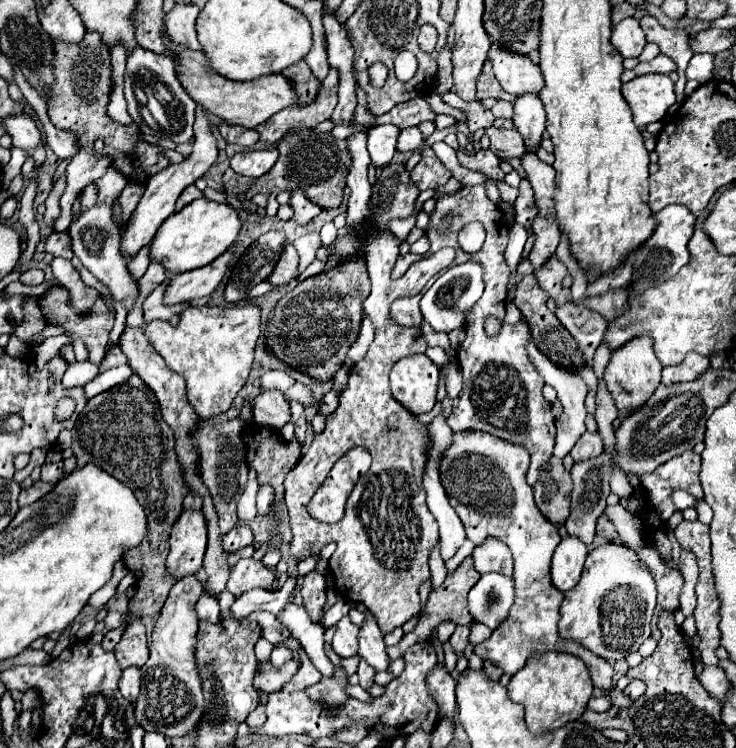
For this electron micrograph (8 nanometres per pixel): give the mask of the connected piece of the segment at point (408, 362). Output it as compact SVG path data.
M413 354L391 368L391 392L413 414L429 412L435 404L439 366L425 354Z

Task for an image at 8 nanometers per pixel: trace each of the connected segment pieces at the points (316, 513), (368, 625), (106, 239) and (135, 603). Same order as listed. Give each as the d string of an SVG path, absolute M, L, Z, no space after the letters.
M355 446L337 460L317 494L309 502L309 514L321 522L339 522L345 512L345 500L355 482L369 470L371 454Z
M367 614L365 624L361 626L359 632L359 656L363 656L363 660L373 666L375 670L387 670L389 668L389 656L385 652L385 642L383 642L383 632L377 626L375 618L371 614Z
M109 168L105 176L101 176L97 182L99 188L99 200L97 206L93 206L91 210L83 212L81 216L77 216L77 220L69 226L69 234L71 234L71 244L73 244L73 252L75 256L81 260L81 264L99 280L103 282L111 296L115 298L115 302L123 304L127 308L127 312L133 310L137 298L139 298L139 284L133 280L131 272L127 270L127 264L119 252L119 244L121 244L121 234L117 224L113 224L111 220L111 202L115 196L121 194L121 190L125 188L125 184L129 180L125 180L125 176L121 176L121 172L117 172L117 168Z
M133 374L129 378L129 382L123 382L107 392L101 392L97 396L89 398L81 416L77 418L77 424L73 426L73 446L71 448L77 458L77 468L83 468L89 462L97 464L99 468L103 468L105 472L109 472L111 476L115 476L117 480L127 484L131 490L135 490L137 500L145 506L147 520L149 520L149 532L147 532L145 540L137 548L133 548L131 570L137 578L137 586L135 586L135 596L129 600L129 614L135 618L157 616L163 608L171 586L175 584L175 578L167 576L167 572L165 572L165 558L167 558L167 550L169 550L167 540L169 540L173 524L177 522L177 518L183 510L183 498L189 494L189 488L185 486L185 482L181 478L181 468L179 468L179 462L175 456L173 432L165 424L159 402L157 402L155 394L151 392L151 388L139 376Z

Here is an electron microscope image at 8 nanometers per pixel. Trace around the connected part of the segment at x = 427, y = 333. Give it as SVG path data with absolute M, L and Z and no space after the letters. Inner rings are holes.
M423 324L423 326L421 326L421 330L423 330L423 336L425 336L425 340L427 340L427 344L429 344L429 346L441 346L441 348L449 350L449 340L447 340L447 334L433 332L429 324Z

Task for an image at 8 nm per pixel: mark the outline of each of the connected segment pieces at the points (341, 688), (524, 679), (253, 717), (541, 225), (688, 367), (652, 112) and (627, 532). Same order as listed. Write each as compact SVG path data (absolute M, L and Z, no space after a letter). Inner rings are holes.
M325 644L325 654L335 666L333 676L323 676L317 684L305 688L305 692L313 702L321 704L323 708L341 708L341 704L345 704L345 700L349 700L349 696L345 692L345 686L349 686L347 672L341 668L341 656L337 656L333 652L331 644Z
M541 652L529 658L529 664L511 676L507 686L509 698L525 706L527 726L535 732L555 730L571 720L577 720L591 698L593 682L589 670L577 656L569 656L567 652Z
M259 704L249 716L247 716L247 724L251 726L251 728L261 728L266 721L266 714L265 714L265 706L263 704Z
M543 218L533 220L533 230L535 230L537 240L535 240L533 250L529 254L529 260L533 266L533 274L537 274L545 266L549 256L555 254L561 232L559 232L555 220L543 220Z
M691 352L689 356L685 356L685 360L681 364L671 366L671 368L663 368L663 384L675 384L675 382L695 380L707 368L709 368L709 358L697 356L695 352Z
M645 74L637 76L631 82L623 84L623 98L631 106L633 120L637 126L647 126L651 122L657 122L665 116L667 108L675 104L675 82L667 74Z
M619 504L607 506L603 514L605 514L605 516L609 518L609 522L615 526L615 530L617 530L617 534L619 534L619 538L621 538L621 542L623 542L625 546L629 546L629 548L633 548L633 550L645 548L645 540L643 540L643 534L641 534L643 522L641 522L635 514L627 512L627 510L625 510L623 506L619 506Z

